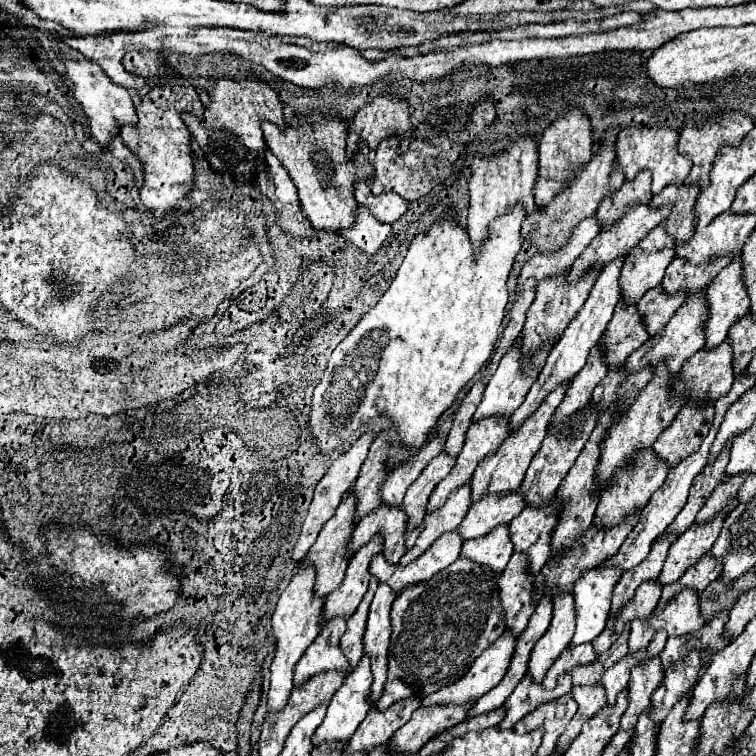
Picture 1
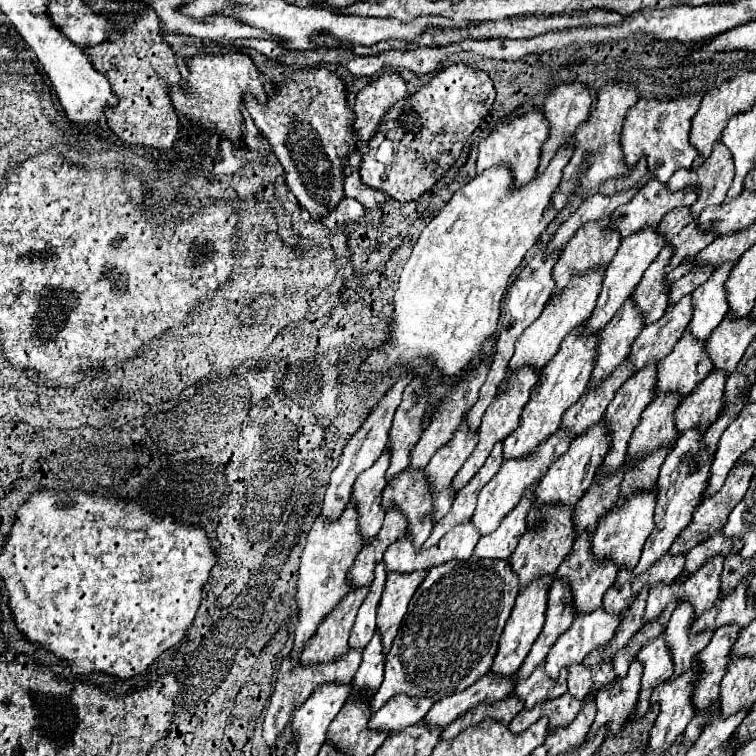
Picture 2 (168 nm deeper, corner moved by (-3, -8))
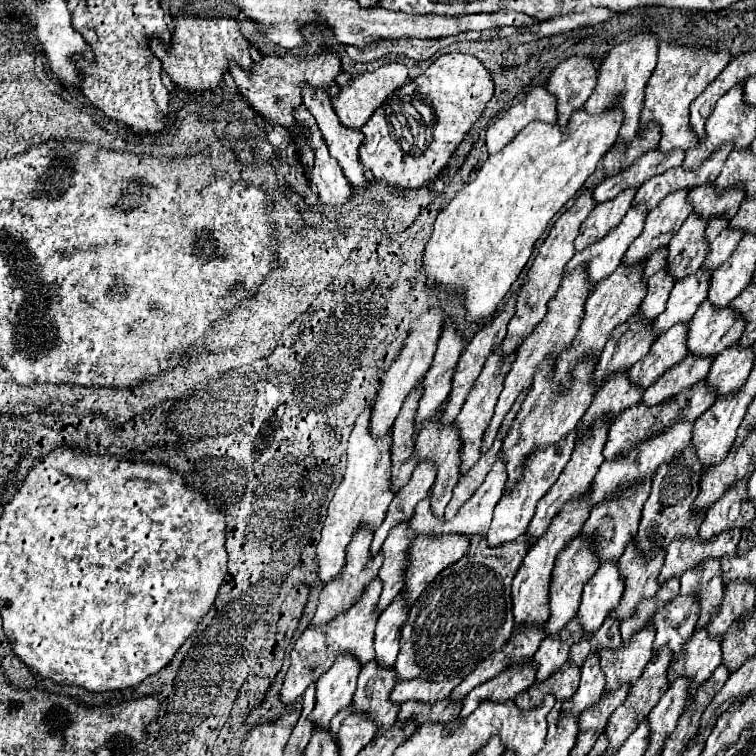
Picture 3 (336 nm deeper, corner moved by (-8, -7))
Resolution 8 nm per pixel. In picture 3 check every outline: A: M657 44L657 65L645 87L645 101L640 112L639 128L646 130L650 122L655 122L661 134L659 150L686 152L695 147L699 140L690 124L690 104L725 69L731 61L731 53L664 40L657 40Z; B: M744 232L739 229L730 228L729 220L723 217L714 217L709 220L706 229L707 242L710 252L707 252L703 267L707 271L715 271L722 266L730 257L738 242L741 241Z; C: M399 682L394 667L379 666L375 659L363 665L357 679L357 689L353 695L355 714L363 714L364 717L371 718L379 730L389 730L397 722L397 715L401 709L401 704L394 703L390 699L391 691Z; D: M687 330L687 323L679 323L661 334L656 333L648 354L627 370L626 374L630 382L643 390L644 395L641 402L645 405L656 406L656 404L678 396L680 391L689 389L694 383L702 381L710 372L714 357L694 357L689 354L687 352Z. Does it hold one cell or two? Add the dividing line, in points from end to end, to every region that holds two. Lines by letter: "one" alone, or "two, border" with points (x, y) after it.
A: one
B: one
C: one
D: two, border (688, 353), (680, 362), (670, 367), (647, 389), (643, 390)

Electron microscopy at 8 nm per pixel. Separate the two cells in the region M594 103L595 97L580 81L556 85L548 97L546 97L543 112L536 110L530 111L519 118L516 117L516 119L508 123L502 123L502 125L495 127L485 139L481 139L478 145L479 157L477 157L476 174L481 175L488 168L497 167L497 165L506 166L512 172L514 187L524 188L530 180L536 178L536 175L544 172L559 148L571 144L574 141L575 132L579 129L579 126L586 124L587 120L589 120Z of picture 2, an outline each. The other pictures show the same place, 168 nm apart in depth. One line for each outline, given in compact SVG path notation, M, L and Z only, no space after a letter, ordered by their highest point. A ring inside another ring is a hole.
M580 81L556 85L556 87L552 89L552 92L546 97L543 107L545 119L548 120L550 125L549 136L543 144L536 175L540 175L544 172L559 148L571 144L574 141L575 132L579 129L579 126L586 124L587 120L589 120L589 115L591 115L594 103L595 97Z
M530 111L519 118L511 120L508 123L502 123L495 127L490 135L481 139L478 147L477 157L477 175L486 172L488 168L497 167L497 165L506 166L512 172L515 188L524 188L530 180L536 178L538 171L542 147L549 136L550 125L545 119L542 111Z

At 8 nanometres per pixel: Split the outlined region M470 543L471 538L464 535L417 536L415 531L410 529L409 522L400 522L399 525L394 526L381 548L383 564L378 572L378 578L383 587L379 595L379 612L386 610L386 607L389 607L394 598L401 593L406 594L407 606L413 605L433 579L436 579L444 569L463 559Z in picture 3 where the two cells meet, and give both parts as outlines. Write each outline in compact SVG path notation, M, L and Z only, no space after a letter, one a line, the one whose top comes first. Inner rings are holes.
M400 522L386 537L381 548L383 564L378 572L378 578L383 586L379 595L379 612L386 610L394 598L404 593L407 552L416 539L417 535L410 529L409 522Z
M421 535L411 543L410 551L407 552L407 566L405 571L405 584L403 590L406 594L407 606L413 605L420 597L422 591L429 583L436 579L444 569L454 565L466 555L471 543L471 538L464 535Z

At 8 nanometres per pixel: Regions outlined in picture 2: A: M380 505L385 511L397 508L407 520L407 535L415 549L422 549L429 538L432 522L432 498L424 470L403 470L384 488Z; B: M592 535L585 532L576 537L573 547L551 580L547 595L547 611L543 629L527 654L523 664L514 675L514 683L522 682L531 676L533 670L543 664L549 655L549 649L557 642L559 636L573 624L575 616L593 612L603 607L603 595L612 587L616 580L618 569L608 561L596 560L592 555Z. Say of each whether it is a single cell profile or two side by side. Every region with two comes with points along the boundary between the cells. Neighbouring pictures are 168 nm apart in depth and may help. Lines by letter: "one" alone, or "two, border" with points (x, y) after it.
A: one
B: two, border (555, 578), (562, 579), (568, 586), (575, 615)

